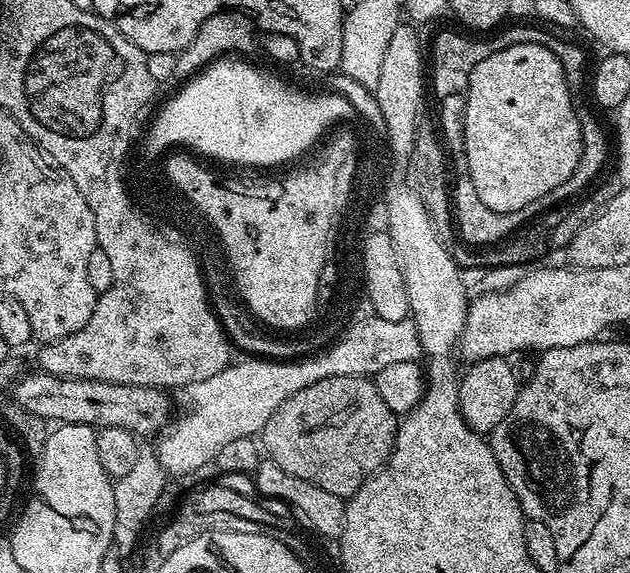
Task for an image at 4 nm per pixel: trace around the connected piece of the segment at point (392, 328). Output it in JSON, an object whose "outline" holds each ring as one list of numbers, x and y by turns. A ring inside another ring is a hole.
{"outline":[[370,317,358,323,350,322,328,346,308,357,294,357,288,361,245,357,242,363,230,362,228,367,215,373,215,377,207,377,207,381,193,383,180,392,185,412,178,419,176,416,168,430,156,440,157,460,170,476,189,475,208,463,210,466,223,445,239,441,239,437,256,436,287,397,327,377,376,377,387,365,395,365,395,361,414,361,417,355,417,326,412,318,387,321]]}

